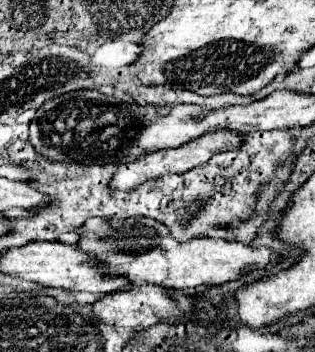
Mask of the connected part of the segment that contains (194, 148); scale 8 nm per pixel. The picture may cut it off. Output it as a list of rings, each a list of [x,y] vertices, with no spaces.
[[[217,130],[217,132],[209,132],[209,134],[203,134],[199,136],[197,140],[191,140],[179,148],[165,148],[165,150],[157,150],[157,152],[151,152],[151,154],[145,154],[141,158],[137,158],[135,162],[131,164],[121,164],[117,174],[111,178],[109,182],[109,188],[111,190],[133,190],[137,188],[139,184],[147,182],[147,180],[155,180],[155,178],[161,178],[161,176],[169,176],[169,174],[183,174],[195,166],[201,166],[205,164],[213,154],[217,152],[223,152],[223,150],[231,150],[235,146],[241,144],[241,136],[235,134],[235,132],[227,132],[227,130]]]

